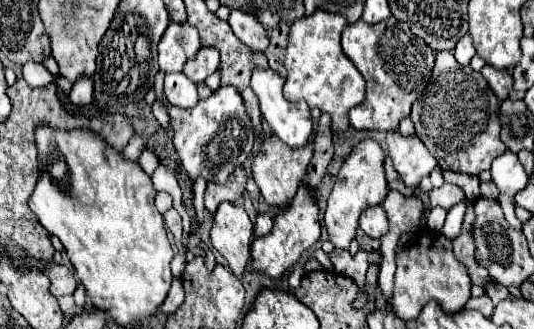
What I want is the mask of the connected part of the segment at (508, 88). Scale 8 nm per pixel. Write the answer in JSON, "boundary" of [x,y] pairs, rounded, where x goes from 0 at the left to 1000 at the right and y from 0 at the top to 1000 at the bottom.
{"boundary":[[[910,195],[899,213],[899,225],[910,237],[921,280],[933,292],[933,304],[944,304],[944,298],[955,292],[955,280],[959,280],[959,225],[951,213],[929,213],[929,207]]]}

